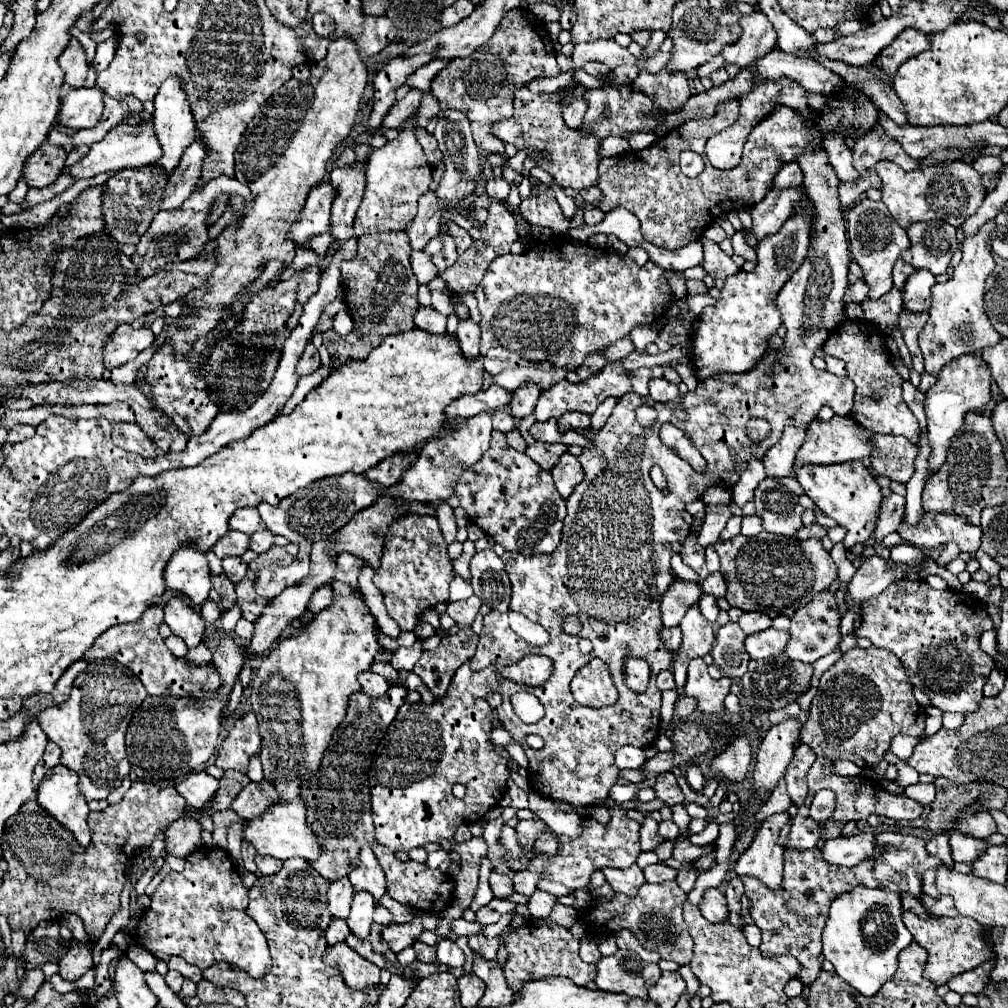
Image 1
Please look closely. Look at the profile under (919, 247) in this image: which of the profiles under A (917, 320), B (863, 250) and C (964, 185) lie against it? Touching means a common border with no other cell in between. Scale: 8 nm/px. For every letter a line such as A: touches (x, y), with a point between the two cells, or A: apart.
A: apart
B: touches (909, 244)
C: touches (933, 219)

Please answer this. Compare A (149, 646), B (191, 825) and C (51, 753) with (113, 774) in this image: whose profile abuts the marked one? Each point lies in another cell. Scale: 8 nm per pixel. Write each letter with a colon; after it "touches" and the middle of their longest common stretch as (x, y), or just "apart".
A: touches (125, 667)
B: apart
C: touches (59, 748)

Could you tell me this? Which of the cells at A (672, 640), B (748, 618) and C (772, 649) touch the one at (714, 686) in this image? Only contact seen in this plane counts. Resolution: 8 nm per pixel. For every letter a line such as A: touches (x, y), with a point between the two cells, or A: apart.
A: apart
B: apart
C: apart

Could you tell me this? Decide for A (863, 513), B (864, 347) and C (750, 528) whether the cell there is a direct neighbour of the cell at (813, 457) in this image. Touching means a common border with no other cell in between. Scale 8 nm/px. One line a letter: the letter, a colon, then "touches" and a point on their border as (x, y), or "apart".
A: touches (827, 464)
B: touches (859, 424)
C: apart

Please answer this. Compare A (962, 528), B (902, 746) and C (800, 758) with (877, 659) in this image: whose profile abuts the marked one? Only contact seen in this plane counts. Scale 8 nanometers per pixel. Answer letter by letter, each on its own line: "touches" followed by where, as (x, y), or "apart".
A: apart
B: touches (902, 733)
C: touches (810, 747)

